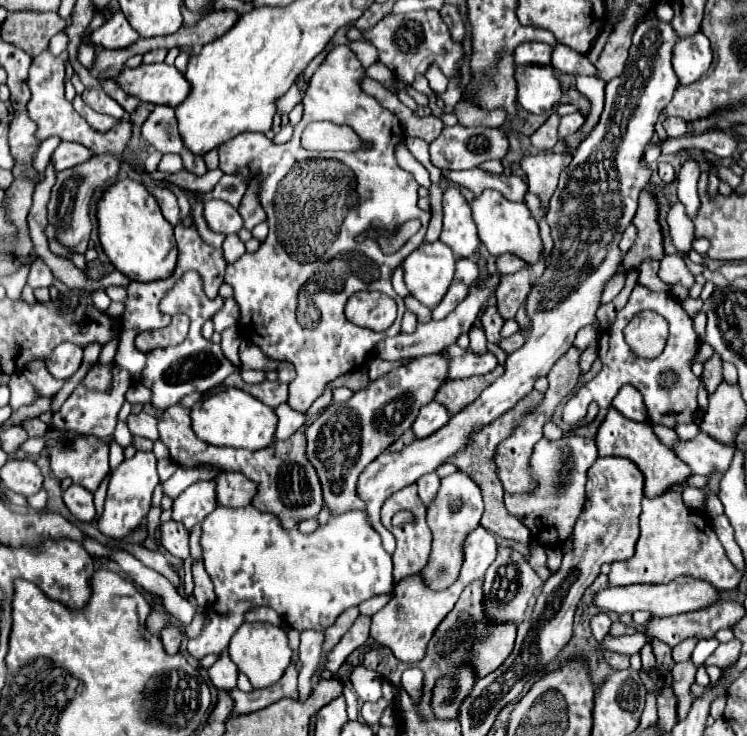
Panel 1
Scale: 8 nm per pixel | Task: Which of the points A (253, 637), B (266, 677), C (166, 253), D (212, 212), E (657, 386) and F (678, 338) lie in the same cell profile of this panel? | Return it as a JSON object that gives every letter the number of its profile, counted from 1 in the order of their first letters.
{"A":1,"B":1,"C":2,"D":3,"E":4,"F":4}

